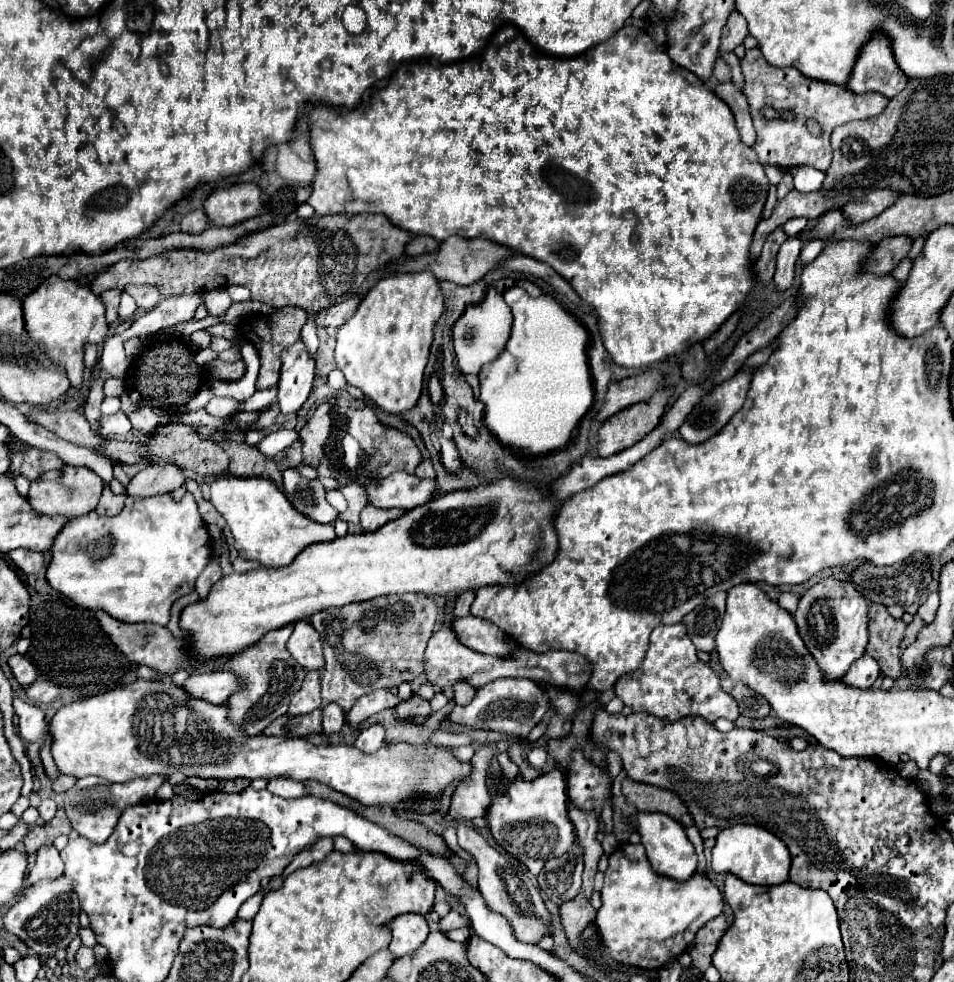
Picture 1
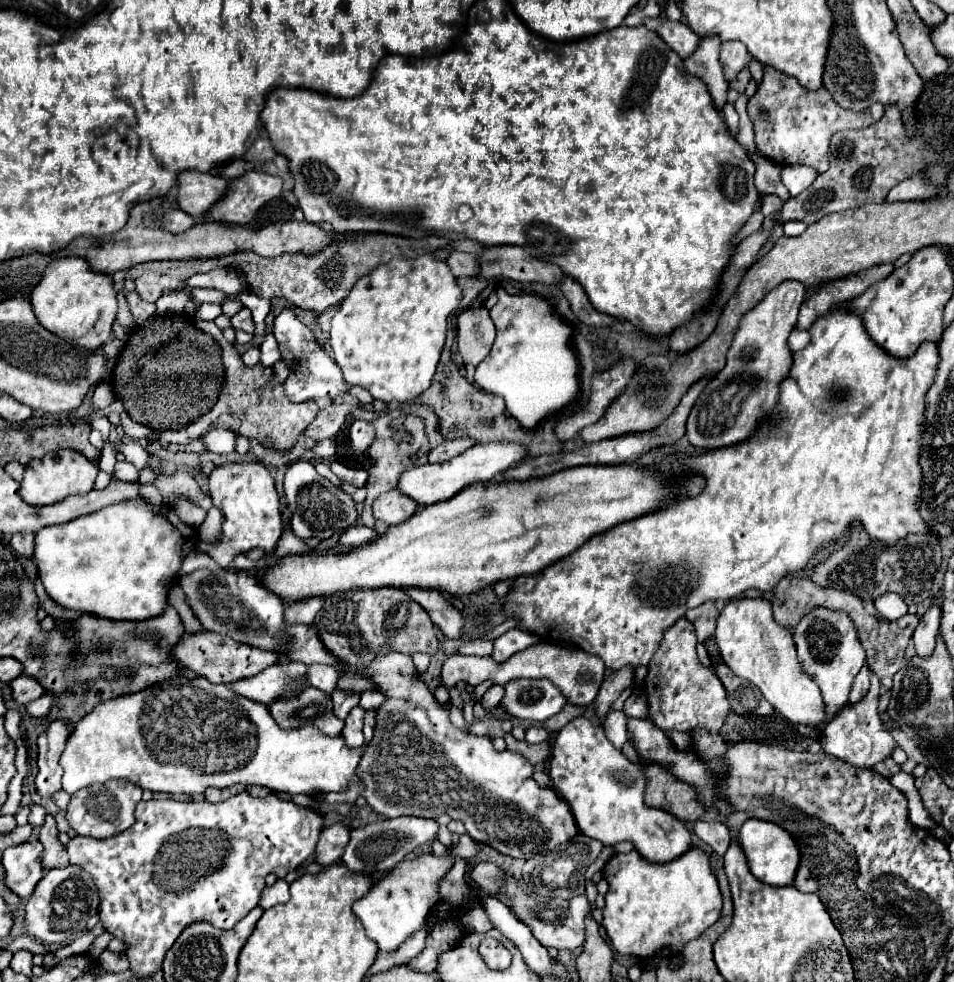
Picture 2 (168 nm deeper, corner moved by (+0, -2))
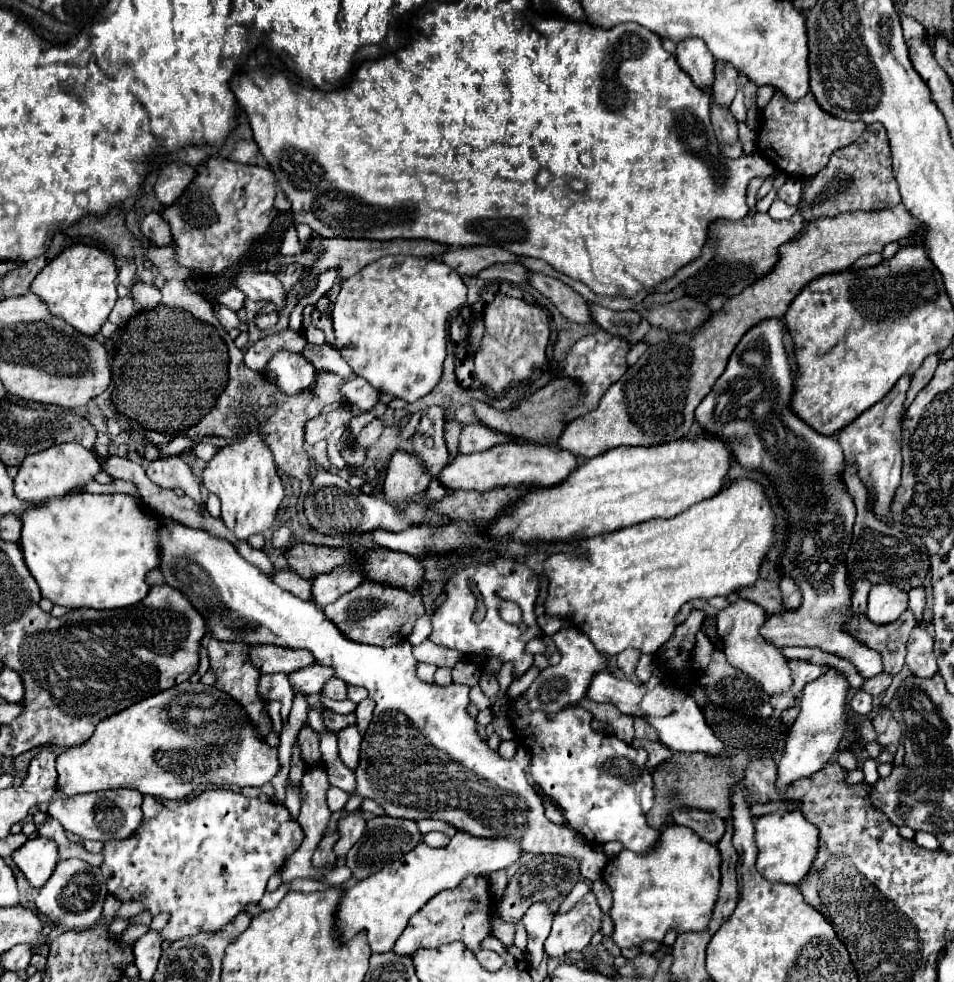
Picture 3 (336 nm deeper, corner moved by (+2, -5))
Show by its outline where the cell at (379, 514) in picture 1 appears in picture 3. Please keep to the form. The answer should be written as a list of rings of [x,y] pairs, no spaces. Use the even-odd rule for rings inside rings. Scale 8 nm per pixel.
[[[397,452],[383,482],[383,496],[395,504],[403,504],[409,500],[409,496],[425,492],[429,482],[431,476],[421,470],[421,462],[417,458]]]

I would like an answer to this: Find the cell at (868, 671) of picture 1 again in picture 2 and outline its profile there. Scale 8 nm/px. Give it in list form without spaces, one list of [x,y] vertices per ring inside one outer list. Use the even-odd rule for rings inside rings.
[[[865,665],[863,671],[859,671],[859,675],[855,677],[855,683],[849,695],[849,703],[859,703],[867,695],[867,691],[869,691],[869,667]]]

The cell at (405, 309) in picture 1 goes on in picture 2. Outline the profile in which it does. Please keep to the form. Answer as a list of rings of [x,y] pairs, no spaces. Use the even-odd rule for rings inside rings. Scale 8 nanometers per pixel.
[[[433,255],[415,259],[393,257],[391,263],[379,265],[361,277],[335,311],[331,321],[333,359],[343,367],[343,375],[349,383],[367,389],[375,399],[385,403],[409,403],[429,389],[445,345],[447,317],[459,307],[461,299],[463,291],[445,261]]]

